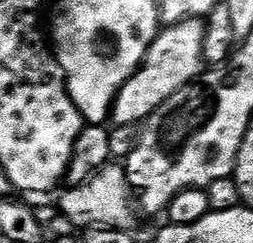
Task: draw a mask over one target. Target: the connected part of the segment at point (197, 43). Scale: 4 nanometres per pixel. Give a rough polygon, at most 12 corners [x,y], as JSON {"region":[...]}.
{"region":[[201,18],[166,25],[121,85],[111,122],[133,126],[203,70]]}

